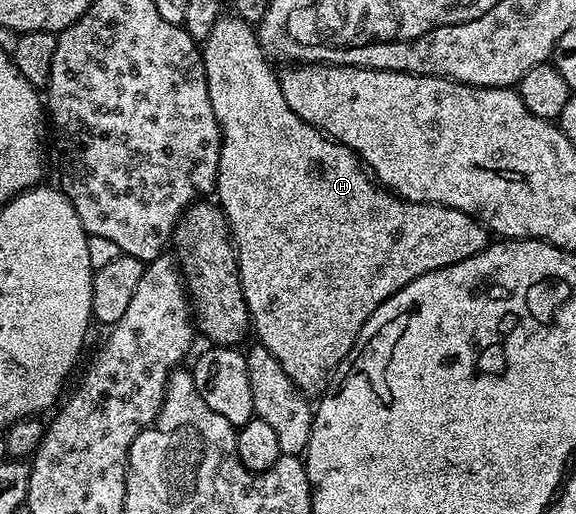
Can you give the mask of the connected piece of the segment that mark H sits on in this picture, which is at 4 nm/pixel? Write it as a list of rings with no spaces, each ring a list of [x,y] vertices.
[[[222,16],[218,18],[215,28],[211,28],[211,36],[207,36],[203,43],[201,59],[205,65],[207,76],[207,92],[211,96],[211,108],[221,125],[221,155],[217,169],[217,184],[215,198],[229,221],[229,232],[233,240],[233,249],[237,252],[237,270],[241,276],[241,287],[247,300],[247,308],[251,319],[252,329],[257,330],[256,341],[279,360],[283,372],[291,376],[291,380],[306,396],[320,396],[329,386],[329,375],[336,370],[337,365],[351,352],[363,324],[395,292],[399,292],[411,280],[423,276],[432,270],[438,270],[451,264],[459,264],[459,260],[467,260],[490,245],[491,234],[481,223],[459,212],[455,208],[440,206],[437,202],[409,202],[401,198],[392,190],[386,190],[371,177],[360,158],[347,149],[343,144],[316,130],[307,124],[291,108],[287,108],[287,100],[283,100],[280,77],[269,65],[270,59],[261,49],[259,34],[250,23],[244,22],[239,16]]]

